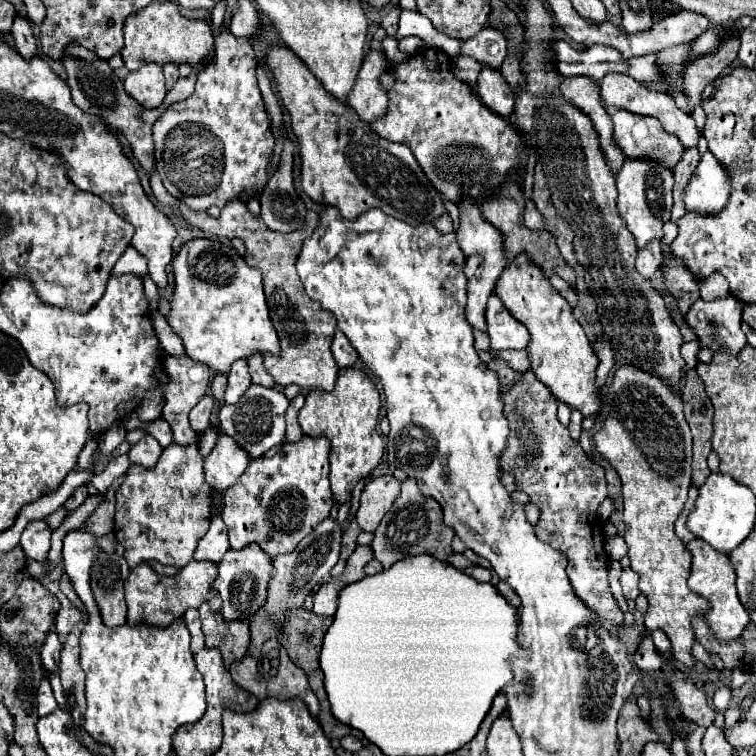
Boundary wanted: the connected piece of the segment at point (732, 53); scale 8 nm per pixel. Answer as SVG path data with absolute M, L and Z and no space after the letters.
M731 36L721 44L717 54L709 54L709 58L697 58L693 66L687 66L683 76L681 92L689 98L689 112L701 104L701 92L709 82L715 82L721 72L733 64L739 52L739 38Z

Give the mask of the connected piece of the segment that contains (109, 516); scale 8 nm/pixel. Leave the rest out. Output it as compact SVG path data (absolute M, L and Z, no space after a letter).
M117 478L106 492L106 500L98 506L95 512L81 527L95 536L103 536L114 530L115 492L125 478Z

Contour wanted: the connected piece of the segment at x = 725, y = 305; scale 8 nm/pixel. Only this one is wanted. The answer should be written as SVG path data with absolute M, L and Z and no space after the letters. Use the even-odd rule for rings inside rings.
M727 296L727 298L719 298L719 300L713 300L713 302L705 302L705 300L697 300L689 314L685 316L689 328L695 332L697 336L697 342L701 348L709 348L711 352L717 354L719 352L727 352L731 356L737 356L747 340L745 340L745 334L741 330L741 302L737 302L737 298L733 296Z

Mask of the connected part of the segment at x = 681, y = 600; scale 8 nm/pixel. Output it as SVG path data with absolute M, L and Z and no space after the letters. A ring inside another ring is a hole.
M629 364L617 368L603 400L607 404L607 418L603 422L601 432L595 434L593 442L597 452L609 460L609 464L617 470L621 478L623 514L627 526L623 538L629 546L631 568L641 576L641 594L645 594L649 600L649 608L645 612L645 628L649 632L663 630L671 640L673 658L685 664L687 668L693 668L695 658L691 654L691 648L695 644L695 632L691 622L695 616L705 616L711 606L707 598L699 596L687 586L687 578L691 572L691 554L673 530L673 524L679 512L683 510L687 490L691 484L691 430L683 414L683 402L661 378Z

